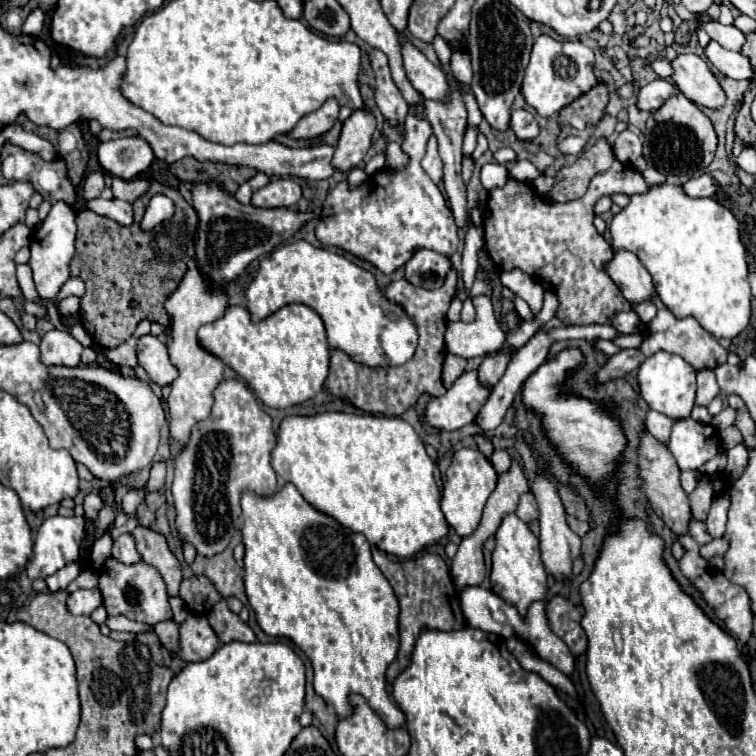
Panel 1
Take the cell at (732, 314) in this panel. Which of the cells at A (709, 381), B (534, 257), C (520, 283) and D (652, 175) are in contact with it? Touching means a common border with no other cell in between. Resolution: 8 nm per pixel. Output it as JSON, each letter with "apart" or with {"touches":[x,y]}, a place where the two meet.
{"A":"apart","B":{"touches":[642,193]},"C":"apart","D":{"touches":[657,184]}}

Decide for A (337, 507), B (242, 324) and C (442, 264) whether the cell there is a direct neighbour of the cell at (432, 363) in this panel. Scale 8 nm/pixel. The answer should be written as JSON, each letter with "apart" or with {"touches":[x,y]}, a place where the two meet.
{"A":{"touches":[379,414]},"B":{"touches":[328,368]},"C":{"touches":[427,288]}}

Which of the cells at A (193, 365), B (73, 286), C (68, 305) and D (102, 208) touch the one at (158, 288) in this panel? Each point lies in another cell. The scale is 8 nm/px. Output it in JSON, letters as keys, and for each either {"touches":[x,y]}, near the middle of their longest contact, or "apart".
{"A":{"touches":[169,296]},"B":{"touches":[81,281]},"C":{"touches":[79,306]},"D":{"touches":[107,217]}}

